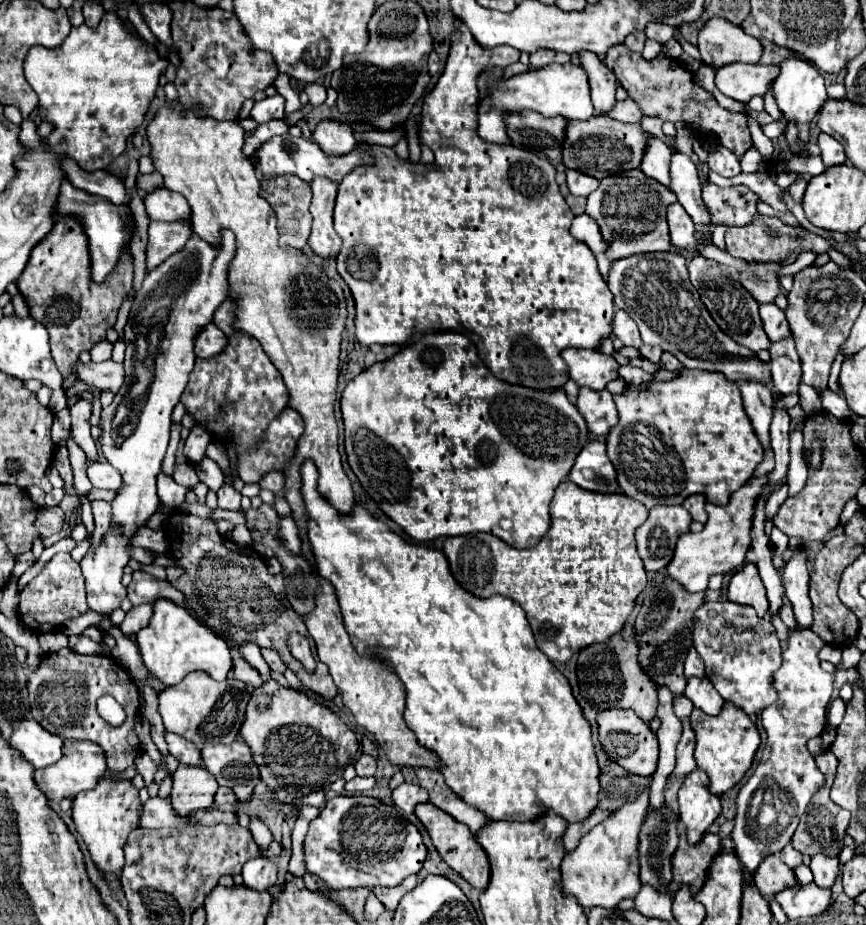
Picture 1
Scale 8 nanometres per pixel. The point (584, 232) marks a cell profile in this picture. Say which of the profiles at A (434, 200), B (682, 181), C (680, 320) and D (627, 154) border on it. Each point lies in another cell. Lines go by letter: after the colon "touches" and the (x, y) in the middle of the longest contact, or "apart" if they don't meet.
A: touches (588, 247)
B: apart
C: touches (608, 271)
D: apart

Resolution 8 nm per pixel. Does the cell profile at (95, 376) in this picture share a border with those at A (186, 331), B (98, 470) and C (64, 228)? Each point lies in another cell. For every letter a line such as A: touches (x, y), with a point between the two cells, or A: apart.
A: touches (123, 378)
B: apart
C: touches (72, 364)

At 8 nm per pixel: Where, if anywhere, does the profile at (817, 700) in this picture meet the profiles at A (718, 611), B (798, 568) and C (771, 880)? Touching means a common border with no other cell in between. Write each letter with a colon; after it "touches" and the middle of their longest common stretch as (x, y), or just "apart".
A: touches (773, 684)
B: touches (803, 630)
C: touches (762, 862)

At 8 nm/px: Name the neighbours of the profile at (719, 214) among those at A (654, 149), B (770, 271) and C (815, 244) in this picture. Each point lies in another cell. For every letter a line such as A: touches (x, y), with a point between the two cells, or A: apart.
A: apart
B: apart
C: touches (744, 226)

